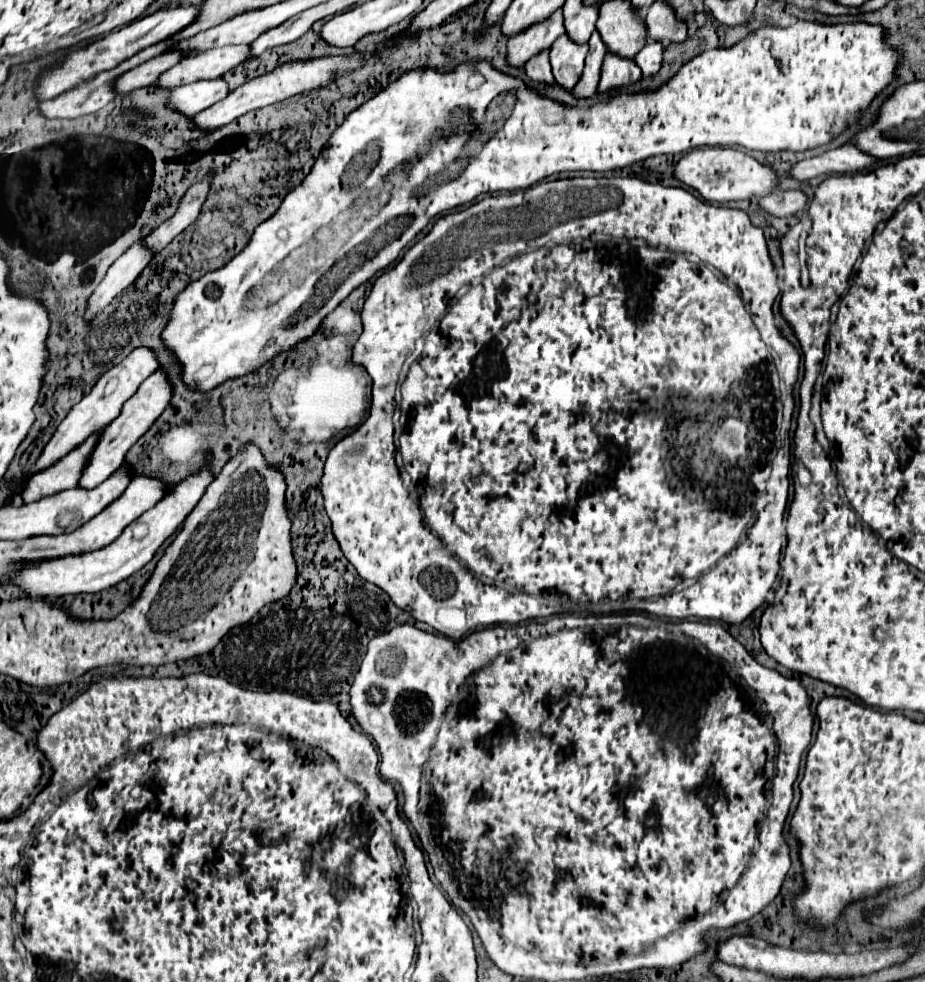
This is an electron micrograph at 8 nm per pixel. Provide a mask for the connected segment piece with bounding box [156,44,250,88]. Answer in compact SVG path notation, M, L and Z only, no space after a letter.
M250 44L224 46L224 48L216 48L216 50L208 50L208 52L200 52L196 56L184 58L180 64L176 64L168 72L164 72L164 76L158 78L156 86L176 88L176 86L200 80L200 78L206 78L206 80L220 78L228 70L232 70L234 66L238 66L250 58L248 48L250 48Z

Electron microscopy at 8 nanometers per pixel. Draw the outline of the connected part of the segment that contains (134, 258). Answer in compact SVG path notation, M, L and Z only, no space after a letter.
M144 238L134 242L108 270L100 286L94 290L90 298L90 308L86 312L86 320L92 320L104 306L108 306L122 290L126 290L138 274L152 262L154 254L144 246Z

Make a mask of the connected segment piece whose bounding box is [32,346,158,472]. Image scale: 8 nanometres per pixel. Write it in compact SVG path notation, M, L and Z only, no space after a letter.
M140 346L134 348L120 364L116 364L114 368L110 368L106 374L102 374L102 378L96 382L96 386L92 388L92 392L88 396L84 396L70 412L68 416L60 422L60 426L56 428L54 436L50 438L50 442L46 444L46 448L42 450L42 456L38 458L36 466L32 472L44 470L48 466L52 466L54 462L58 462L64 454L68 454L72 448L76 448L76 444L84 442L92 432L106 428L118 414L122 404L138 390L138 386L158 368L158 360L156 360L156 352L152 348Z

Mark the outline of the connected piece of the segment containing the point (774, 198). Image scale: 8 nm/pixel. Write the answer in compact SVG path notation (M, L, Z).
M802 190L772 192L764 198L760 198L760 206L778 218L794 216L798 210L802 210L806 206L806 202L808 202L808 196Z

